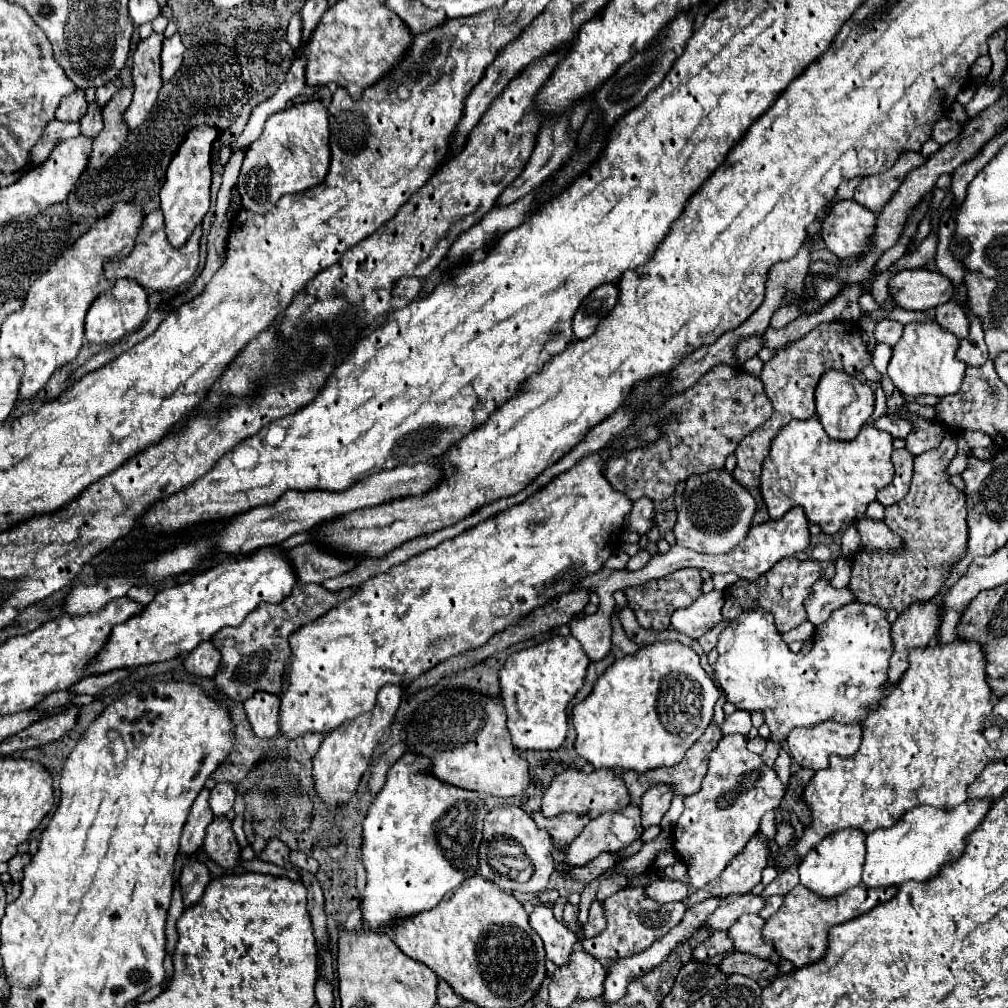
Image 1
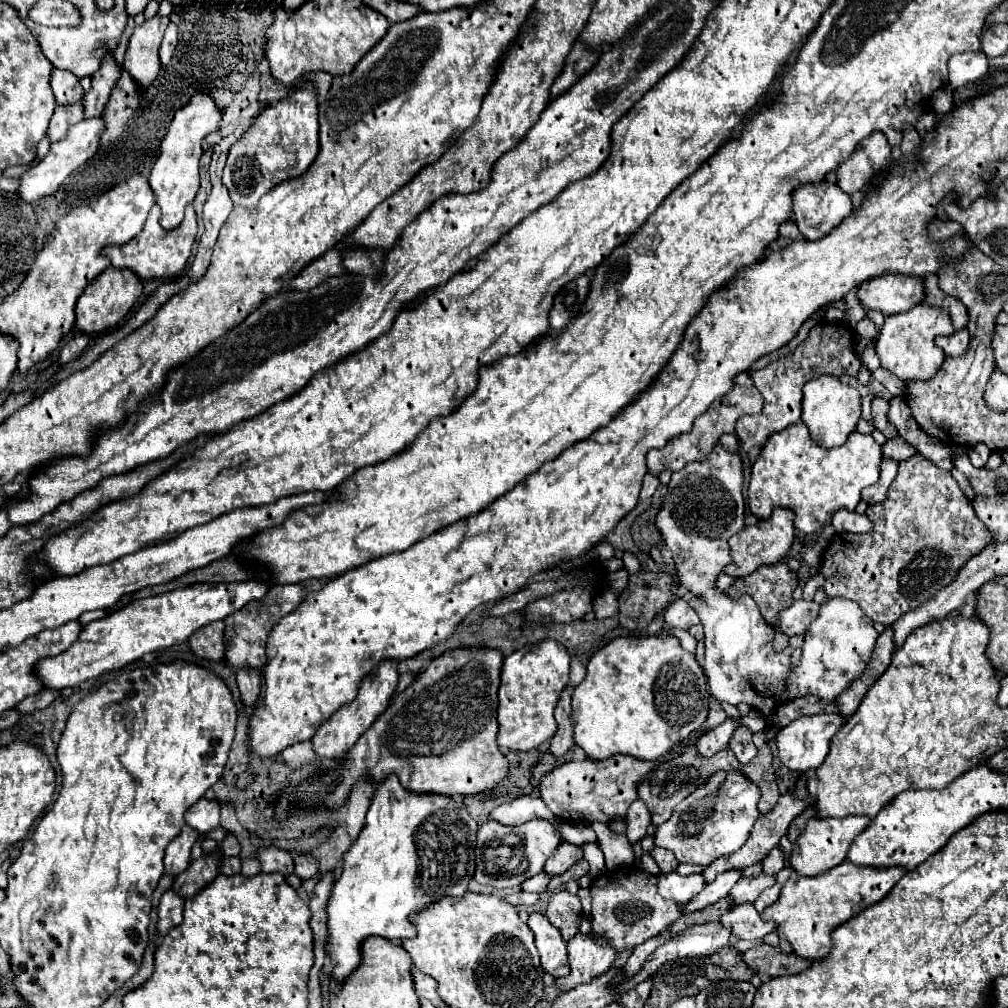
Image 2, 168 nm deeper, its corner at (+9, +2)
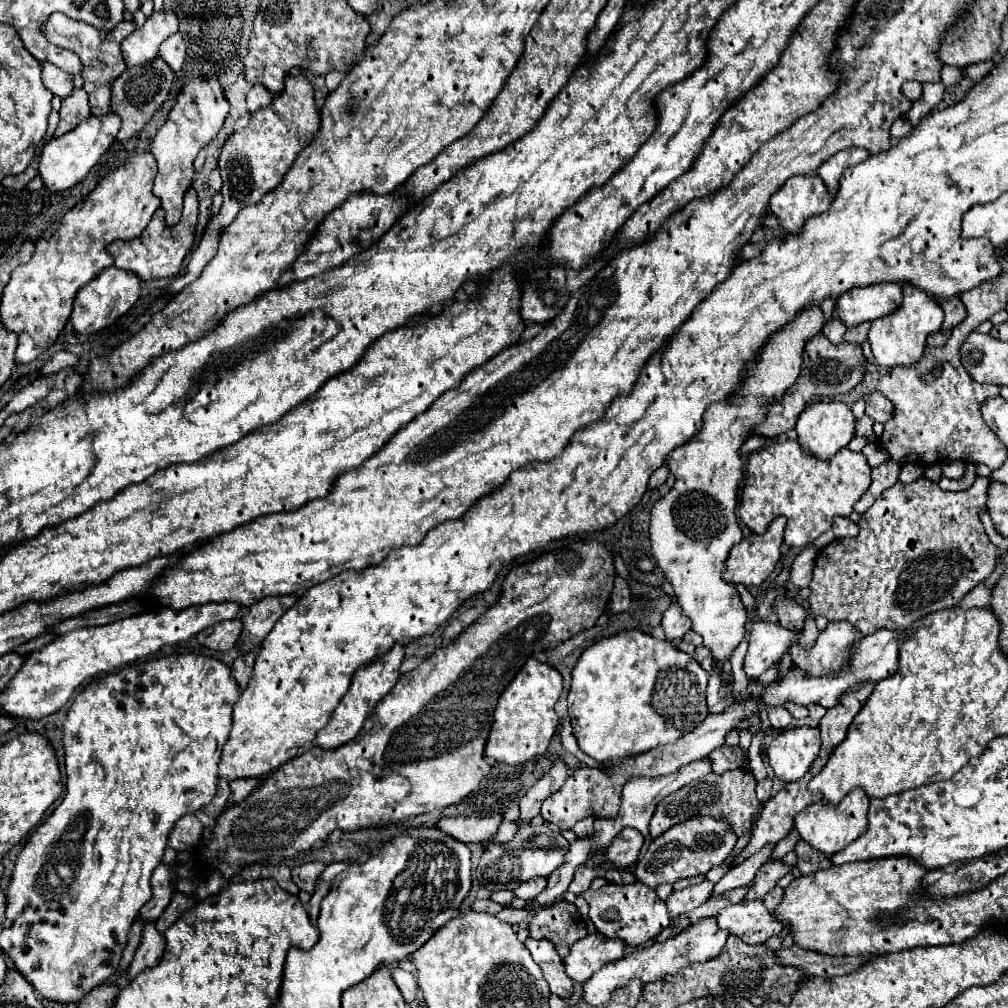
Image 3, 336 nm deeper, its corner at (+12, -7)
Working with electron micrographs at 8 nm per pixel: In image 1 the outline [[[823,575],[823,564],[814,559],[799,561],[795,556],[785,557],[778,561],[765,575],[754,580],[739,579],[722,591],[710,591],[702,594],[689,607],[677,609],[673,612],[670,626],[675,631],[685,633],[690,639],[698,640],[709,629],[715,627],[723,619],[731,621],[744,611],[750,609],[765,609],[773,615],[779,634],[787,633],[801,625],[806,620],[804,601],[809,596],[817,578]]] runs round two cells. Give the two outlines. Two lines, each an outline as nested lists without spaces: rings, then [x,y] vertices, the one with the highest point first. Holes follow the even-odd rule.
[[[795,556],[778,561],[765,575],[754,580],[739,579],[724,591],[722,617],[727,621],[750,609],[765,609],[773,615],[779,634],[787,633],[806,620],[804,601],[817,578],[823,575],[823,564],[814,559],[799,561]]]
[[[713,590],[702,594],[689,607],[673,612],[670,626],[675,628],[675,631],[685,633],[690,639],[698,640],[724,619],[722,617],[723,604],[724,592],[722,591]]]

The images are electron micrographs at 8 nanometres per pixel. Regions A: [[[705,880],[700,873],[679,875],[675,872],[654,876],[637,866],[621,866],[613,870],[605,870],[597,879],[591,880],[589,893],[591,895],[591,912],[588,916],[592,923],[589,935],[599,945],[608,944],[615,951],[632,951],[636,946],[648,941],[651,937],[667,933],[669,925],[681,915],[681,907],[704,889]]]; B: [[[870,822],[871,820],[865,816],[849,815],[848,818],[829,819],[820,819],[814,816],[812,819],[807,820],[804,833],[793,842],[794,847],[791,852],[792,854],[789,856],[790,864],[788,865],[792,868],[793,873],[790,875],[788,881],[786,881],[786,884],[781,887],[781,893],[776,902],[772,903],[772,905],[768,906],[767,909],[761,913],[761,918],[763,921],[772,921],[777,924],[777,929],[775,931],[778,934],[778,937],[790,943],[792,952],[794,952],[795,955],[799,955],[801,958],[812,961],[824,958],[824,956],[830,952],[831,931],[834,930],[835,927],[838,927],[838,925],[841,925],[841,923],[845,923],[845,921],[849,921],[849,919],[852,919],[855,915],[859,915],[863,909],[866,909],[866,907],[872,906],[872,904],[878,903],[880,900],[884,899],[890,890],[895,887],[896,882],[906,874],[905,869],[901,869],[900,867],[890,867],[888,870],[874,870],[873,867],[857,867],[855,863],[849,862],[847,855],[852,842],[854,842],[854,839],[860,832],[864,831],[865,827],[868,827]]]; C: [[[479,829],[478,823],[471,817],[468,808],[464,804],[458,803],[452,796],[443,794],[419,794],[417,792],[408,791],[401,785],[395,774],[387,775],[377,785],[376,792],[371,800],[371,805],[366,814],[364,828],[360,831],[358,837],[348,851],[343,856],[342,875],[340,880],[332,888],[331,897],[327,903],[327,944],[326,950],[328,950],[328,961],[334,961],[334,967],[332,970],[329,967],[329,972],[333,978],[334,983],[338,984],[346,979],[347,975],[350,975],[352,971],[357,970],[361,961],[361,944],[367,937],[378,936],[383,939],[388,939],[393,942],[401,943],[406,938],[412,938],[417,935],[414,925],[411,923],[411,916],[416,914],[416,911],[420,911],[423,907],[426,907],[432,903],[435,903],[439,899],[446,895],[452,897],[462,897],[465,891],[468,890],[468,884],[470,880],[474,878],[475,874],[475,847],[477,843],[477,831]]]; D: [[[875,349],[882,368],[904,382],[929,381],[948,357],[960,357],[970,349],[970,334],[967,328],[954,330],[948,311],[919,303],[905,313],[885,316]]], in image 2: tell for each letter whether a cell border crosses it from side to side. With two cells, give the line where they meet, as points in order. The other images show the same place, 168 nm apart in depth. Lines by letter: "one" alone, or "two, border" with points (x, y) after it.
A: two, border (657, 876), (657, 892), (661, 896), (673, 900), (680, 907)
B: two, border (846, 858), (836, 866), (815, 876), (802, 876), (797, 872), (793, 872)
C: one
D: two, border (955, 332), (948, 335), (940, 335), (934, 341), (946, 355)

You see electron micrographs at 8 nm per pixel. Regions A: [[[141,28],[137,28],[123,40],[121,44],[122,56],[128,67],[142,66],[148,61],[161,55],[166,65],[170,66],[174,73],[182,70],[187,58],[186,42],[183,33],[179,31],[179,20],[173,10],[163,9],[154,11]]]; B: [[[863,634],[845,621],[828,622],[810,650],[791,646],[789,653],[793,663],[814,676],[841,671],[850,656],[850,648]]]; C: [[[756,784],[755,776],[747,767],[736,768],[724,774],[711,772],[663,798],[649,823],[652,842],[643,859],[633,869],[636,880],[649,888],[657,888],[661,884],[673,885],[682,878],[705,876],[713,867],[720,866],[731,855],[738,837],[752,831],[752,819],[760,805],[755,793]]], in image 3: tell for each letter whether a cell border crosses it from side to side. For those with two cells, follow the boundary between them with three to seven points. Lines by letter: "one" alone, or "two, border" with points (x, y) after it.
A: two, border (178, 31), (169, 35), (160, 44), (158, 54)
B: one
C: two, border (737, 837), (724, 818), (714, 818), (705, 815), (693, 816), (680, 821), (652, 839)

